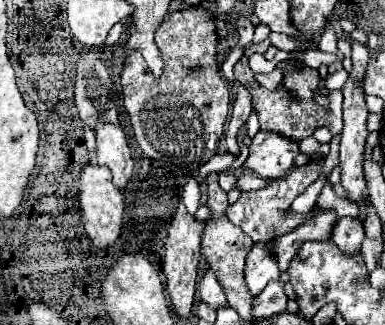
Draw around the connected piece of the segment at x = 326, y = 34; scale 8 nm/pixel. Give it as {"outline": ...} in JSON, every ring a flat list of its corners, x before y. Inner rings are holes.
{"outline":[[329,20,327,25,321,34,321,39,318,44,318,49,326,52,336,54,338,52,337,49,337,37,334,32,333,22]]}

